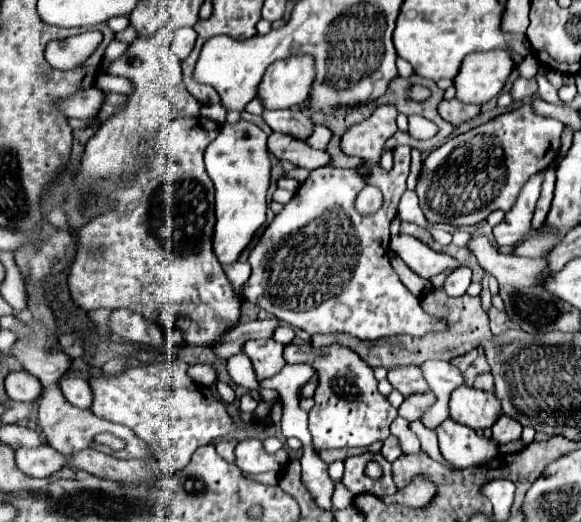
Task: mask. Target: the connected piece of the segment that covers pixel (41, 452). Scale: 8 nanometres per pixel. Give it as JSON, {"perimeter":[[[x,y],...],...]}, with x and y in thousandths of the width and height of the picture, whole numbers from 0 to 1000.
{"perimeter":[[[72,852],[69,860],[28,860],[28,891],[52,914],[86,914],[110,887],[114,879],[86,852]]]}

